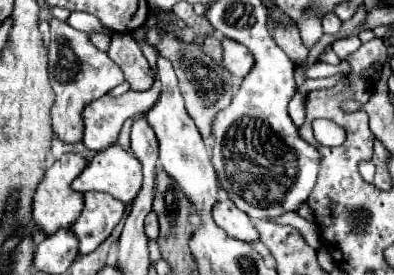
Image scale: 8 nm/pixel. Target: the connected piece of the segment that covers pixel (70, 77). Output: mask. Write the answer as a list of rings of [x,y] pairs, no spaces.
[[[50,19],[50,47],[48,47],[48,77],[50,85],[56,93],[52,113],[52,127],[56,127],[56,135],[64,143],[78,143],[82,141],[84,121],[82,121],[82,109],[94,101],[106,95],[110,89],[118,87],[124,81],[122,69],[100,49],[96,49],[90,41],[90,37],[82,31],[76,31],[64,21]]]

